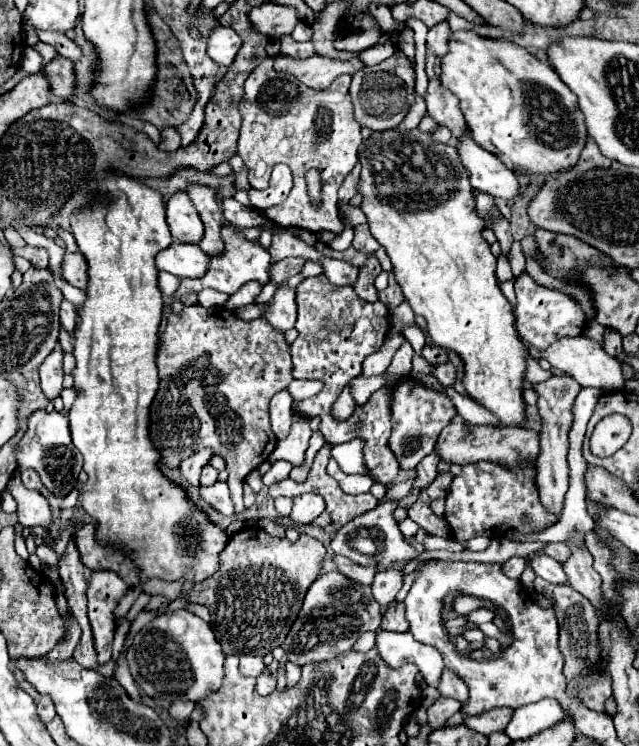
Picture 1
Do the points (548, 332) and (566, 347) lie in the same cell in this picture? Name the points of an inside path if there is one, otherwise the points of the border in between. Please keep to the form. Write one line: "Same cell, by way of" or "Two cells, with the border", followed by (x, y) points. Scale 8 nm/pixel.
Two cells, with the border (524, 341), (533, 345), (537, 350), (545, 351), (554, 342), (558, 342), (558, 339), (583, 334)

